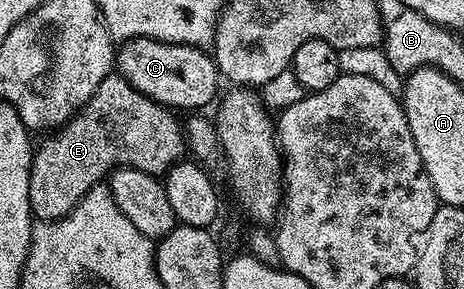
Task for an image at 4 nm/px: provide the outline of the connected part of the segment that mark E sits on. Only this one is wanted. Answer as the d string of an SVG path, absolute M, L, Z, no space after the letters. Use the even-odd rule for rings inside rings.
M113 74L105 78L84 107L33 151L30 170L33 217L42 221L68 216L77 202L115 168L133 168L159 177L180 163L186 152L185 136L181 123L173 116L155 100L150 104L124 104L124 77Z

